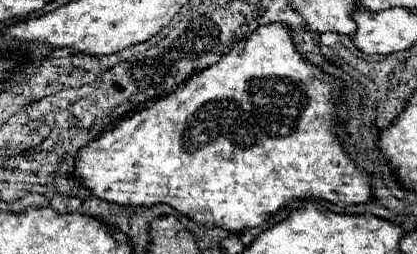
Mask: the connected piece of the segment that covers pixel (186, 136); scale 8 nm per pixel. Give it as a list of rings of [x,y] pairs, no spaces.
[[[266,25],[266,27],[260,27],[256,33],[252,33],[250,37],[236,43],[226,55],[220,57],[220,61],[202,69],[200,73],[194,73],[184,83],[184,87],[168,93],[166,97],[156,99],[154,103],[144,105],[142,109],[134,111],[126,119],[120,119],[110,131],[104,131],[102,135],[98,135],[98,139],[94,139],[84,149],[80,149],[80,153],[76,153],[74,169],[68,173],[68,177],[74,179],[78,185],[96,193],[98,199],[104,199],[108,203],[144,205],[144,207],[152,207],[156,203],[166,203],[166,205],[174,207],[178,213],[190,217],[192,221],[196,221],[204,227],[222,227],[230,233],[240,233],[246,227],[258,227],[258,225],[266,223],[272,213],[282,209],[292,199],[314,197],[314,199],[324,199],[324,201],[330,201],[330,203],[336,203],[342,207],[368,203],[368,201],[372,201],[372,189],[370,189],[372,179],[368,177],[366,171],[356,167],[352,163],[352,159],[346,155],[346,151],[342,149],[340,135],[338,135],[340,133],[338,121],[332,119],[334,111],[338,109],[336,97],[340,97],[340,83],[336,79],[332,79],[330,75],[322,73],[320,69],[316,69],[314,65],[308,65],[300,55],[296,55],[296,51],[292,49],[292,39],[288,35],[288,29],[284,29],[284,25]]]

